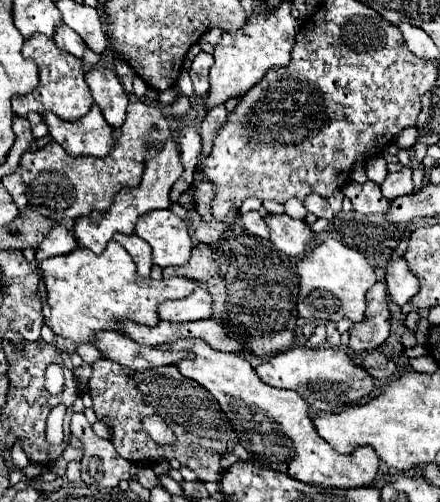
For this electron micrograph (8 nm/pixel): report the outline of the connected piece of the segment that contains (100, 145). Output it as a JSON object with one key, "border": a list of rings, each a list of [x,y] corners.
{"border":[[[97,105],[77,121],[63,121],[53,113],[41,113],[53,141],[73,157],[105,157],[113,149],[113,127],[107,125]]]}

